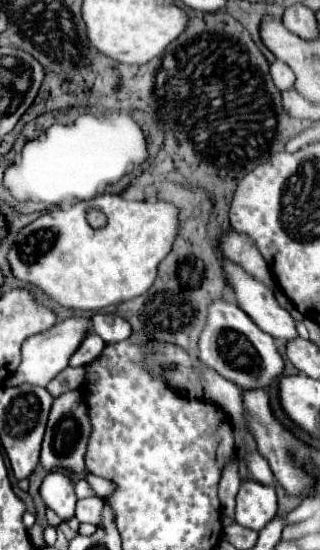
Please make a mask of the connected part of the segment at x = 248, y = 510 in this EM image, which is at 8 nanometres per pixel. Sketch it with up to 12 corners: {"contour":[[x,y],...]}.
{"contour":[[248,480],[236,522],[260,532],[276,514],[276,492]]}

